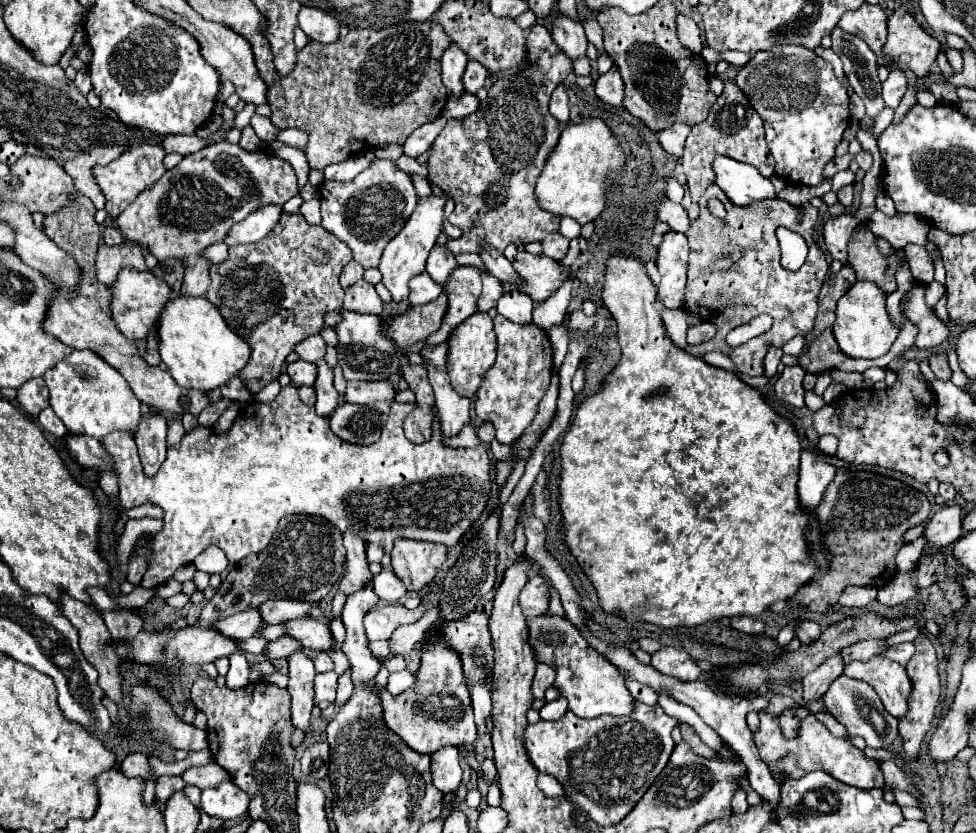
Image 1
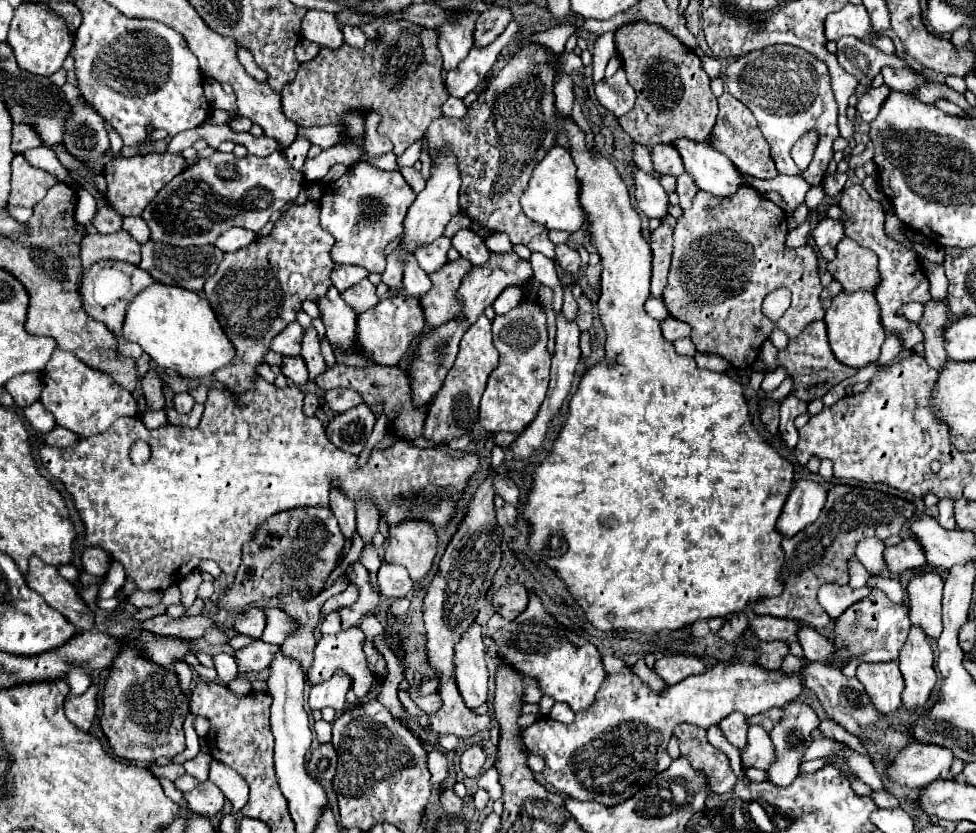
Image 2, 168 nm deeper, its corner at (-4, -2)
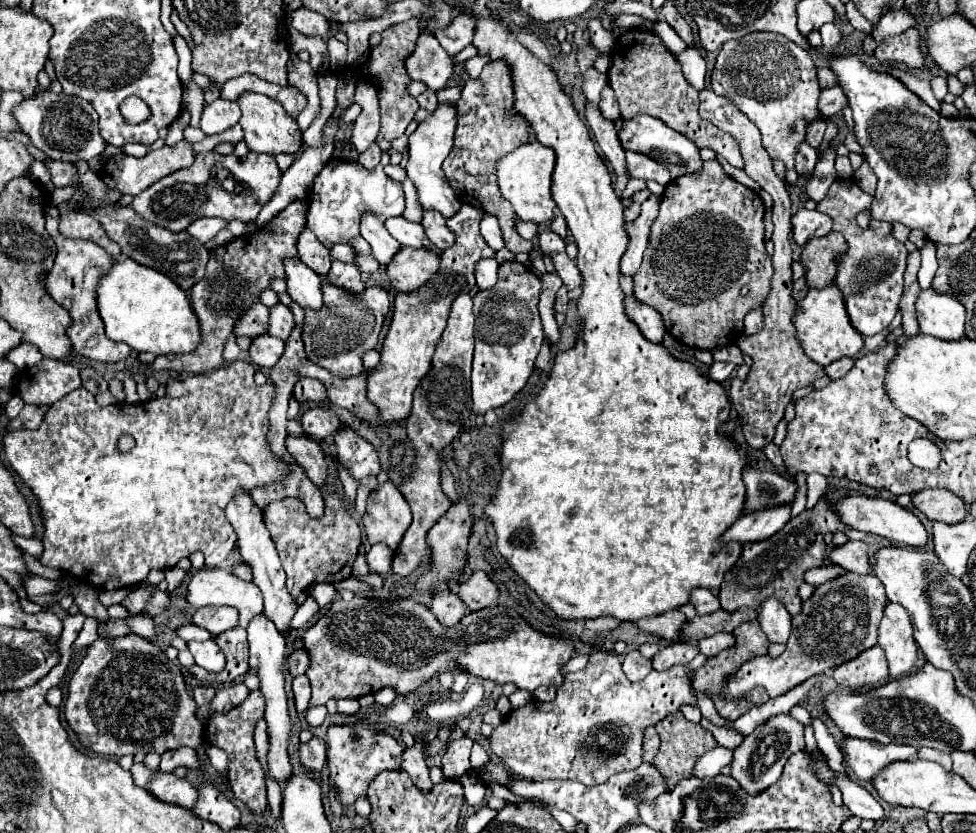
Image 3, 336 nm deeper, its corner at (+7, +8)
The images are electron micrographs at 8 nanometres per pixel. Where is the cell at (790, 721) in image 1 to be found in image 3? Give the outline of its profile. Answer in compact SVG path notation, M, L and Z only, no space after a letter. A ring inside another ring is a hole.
M789 714L773 716L765 724L757 726L753 734L745 736L743 744L735 748L731 762L731 778L735 778L747 794L757 794L761 790L767 790L771 784L779 780L783 764L789 760L789 756L799 750L805 750L803 724L793 720Z

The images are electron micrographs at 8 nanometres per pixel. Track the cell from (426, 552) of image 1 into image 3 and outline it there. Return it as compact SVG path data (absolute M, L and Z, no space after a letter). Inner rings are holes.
M389 480L375 490L375 500L361 518L369 544L385 542L397 548L411 522L411 510L395 484Z

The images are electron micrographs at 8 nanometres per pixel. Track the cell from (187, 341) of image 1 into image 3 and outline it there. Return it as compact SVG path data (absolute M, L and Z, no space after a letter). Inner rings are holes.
M129 258L115 260L97 284L97 310L105 324L109 340L125 342L137 352L151 352L155 356L169 352L191 352L199 344L199 320L191 302L171 278L141 266Z

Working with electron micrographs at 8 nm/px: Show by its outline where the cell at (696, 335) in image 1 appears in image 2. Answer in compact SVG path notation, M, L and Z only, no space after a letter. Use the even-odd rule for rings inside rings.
M668 318L660 326L662 326L664 338L670 340L670 342L674 342L678 338L690 338L690 334L692 334L692 330L688 328L688 324L684 324L684 322L676 320L676 318Z

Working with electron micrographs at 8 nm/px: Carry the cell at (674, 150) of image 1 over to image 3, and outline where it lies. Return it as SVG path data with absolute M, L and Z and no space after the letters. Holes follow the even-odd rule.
M625 152L625 162L629 170L629 178L639 178L639 180L655 180L659 184L667 184L671 180L669 170L661 166L659 162L647 158L645 154L639 152Z

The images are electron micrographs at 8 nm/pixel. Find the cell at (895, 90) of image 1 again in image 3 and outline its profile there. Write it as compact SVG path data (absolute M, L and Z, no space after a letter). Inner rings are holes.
M837 86L821 90L821 98L819 98L821 118L831 118L833 114L839 114L845 106L847 106L847 98L843 90L839 90Z

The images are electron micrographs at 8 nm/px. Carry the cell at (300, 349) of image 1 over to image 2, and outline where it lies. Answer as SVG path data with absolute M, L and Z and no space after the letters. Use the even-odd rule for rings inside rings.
M294 322L288 324L274 340L272 340L272 350L280 352L282 356L300 356L300 340L304 338L304 328Z

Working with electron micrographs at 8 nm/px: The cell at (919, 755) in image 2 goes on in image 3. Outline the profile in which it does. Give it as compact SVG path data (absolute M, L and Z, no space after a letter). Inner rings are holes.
M845 738L839 746L843 754L845 768L853 772L861 780L873 780L873 776L895 760L911 760L917 754L913 746L897 746L897 744L879 744L873 740L857 740Z

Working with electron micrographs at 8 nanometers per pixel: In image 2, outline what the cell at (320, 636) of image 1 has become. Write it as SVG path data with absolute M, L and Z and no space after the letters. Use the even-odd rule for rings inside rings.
M264 608L264 610L268 616L268 622L266 622L266 630L262 634L262 640L270 642L270 644L282 644L294 632L296 620L292 620L280 608Z

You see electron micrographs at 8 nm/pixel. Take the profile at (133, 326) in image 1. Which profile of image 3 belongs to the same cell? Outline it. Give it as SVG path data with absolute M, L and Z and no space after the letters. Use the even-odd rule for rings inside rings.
M49 204L45 206L45 228L49 230L49 236L57 246L57 256L53 262L53 270L49 270L49 274L45 276L45 290L49 290L49 296L53 300L57 300L61 306L65 306L65 310L69 310L71 326L67 330L67 338L71 340L75 354L95 362L109 362L109 364L127 360L131 348L121 342L113 342L105 336L105 330L97 312L97 300L95 300L95 286L99 278L113 264L113 258L101 246L89 240L71 240L61 236L57 226L59 226L59 210L55 208L55 204Z

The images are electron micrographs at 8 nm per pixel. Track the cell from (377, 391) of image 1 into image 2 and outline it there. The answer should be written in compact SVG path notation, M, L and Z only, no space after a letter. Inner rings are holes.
M334 388L334 390L326 392L326 406L334 412L346 412L352 406L358 406L362 402L364 400L360 400L358 392L352 392L352 390L346 390L346 388Z

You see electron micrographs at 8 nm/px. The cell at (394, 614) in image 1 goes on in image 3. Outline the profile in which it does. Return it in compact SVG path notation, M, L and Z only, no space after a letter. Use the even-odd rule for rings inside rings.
M297 648L289 658L287 658L287 672L291 676L299 676L305 674L305 670L309 668L309 656L303 648Z

